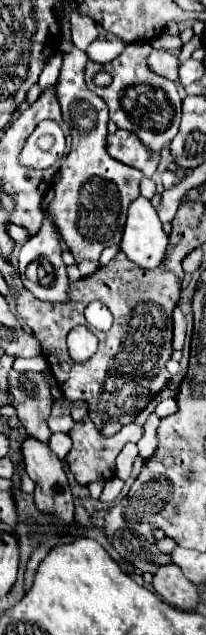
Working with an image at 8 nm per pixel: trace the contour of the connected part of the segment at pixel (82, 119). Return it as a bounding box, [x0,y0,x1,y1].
[49,19,143,261]

